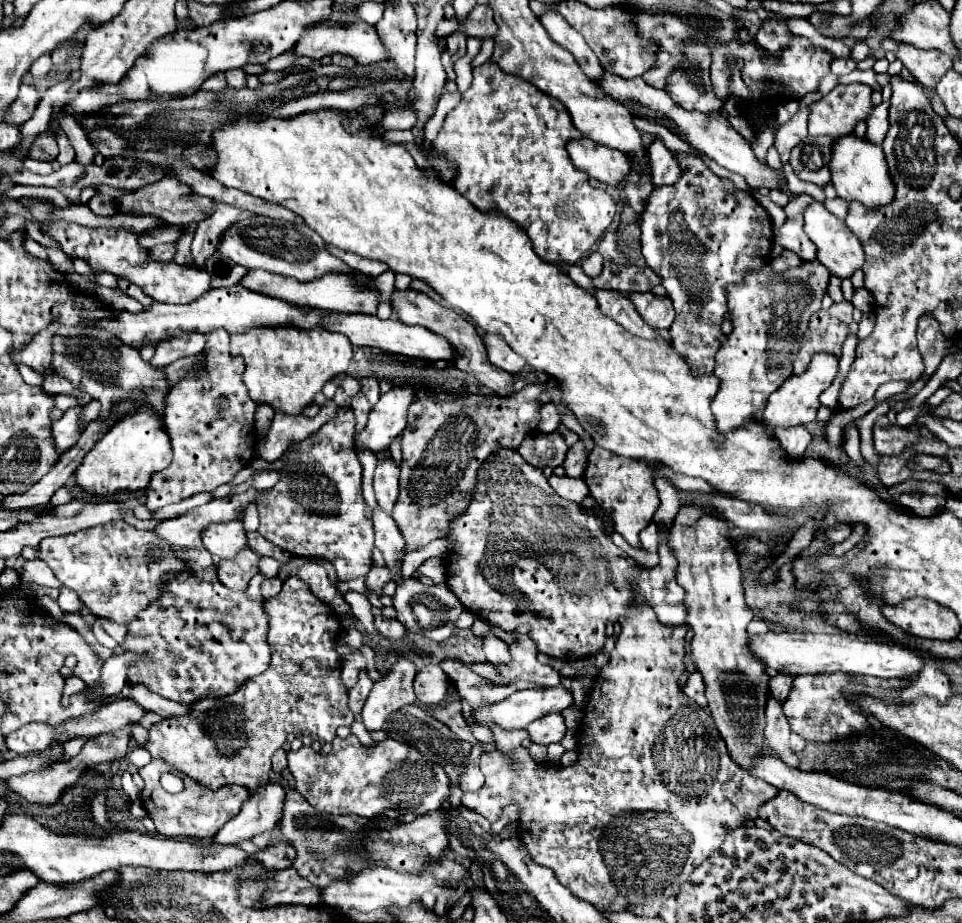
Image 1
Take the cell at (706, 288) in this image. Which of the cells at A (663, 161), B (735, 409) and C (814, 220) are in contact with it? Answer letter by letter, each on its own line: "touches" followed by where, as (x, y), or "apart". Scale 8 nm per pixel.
A: touches (679, 177)
B: touches (739, 284)
C: apart

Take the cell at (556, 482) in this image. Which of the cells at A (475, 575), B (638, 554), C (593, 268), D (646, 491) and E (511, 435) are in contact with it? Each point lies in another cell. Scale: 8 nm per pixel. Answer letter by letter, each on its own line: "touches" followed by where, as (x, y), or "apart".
A: touches (559, 495)
B: apart
C: apart
D: touches (587, 486)
E: apart

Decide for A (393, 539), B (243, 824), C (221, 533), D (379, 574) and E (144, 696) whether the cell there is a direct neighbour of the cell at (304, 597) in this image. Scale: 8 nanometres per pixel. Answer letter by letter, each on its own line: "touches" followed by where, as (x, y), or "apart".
A: apart
B: touches (260, 788)
C: apart
D: apart
E: touches (178, 714)

